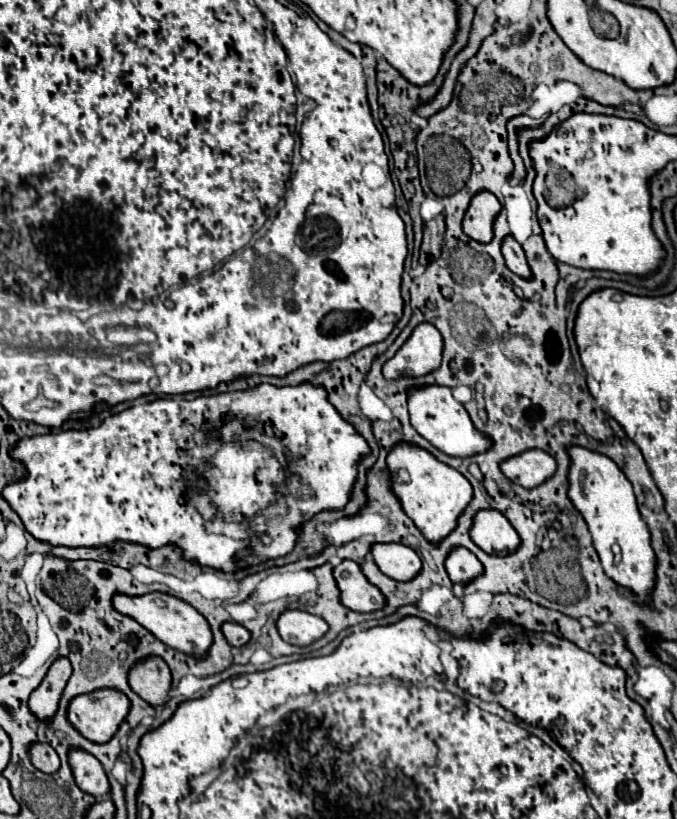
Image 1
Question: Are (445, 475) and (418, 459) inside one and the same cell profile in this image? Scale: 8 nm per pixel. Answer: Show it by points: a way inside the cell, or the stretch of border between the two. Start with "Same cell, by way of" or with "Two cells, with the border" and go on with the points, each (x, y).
Same cell, by way of (430, 464)

